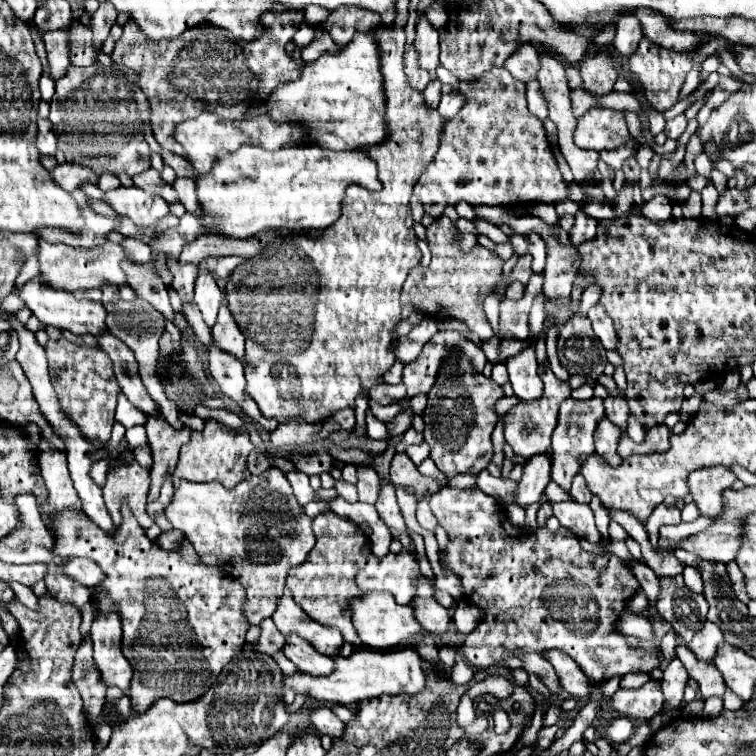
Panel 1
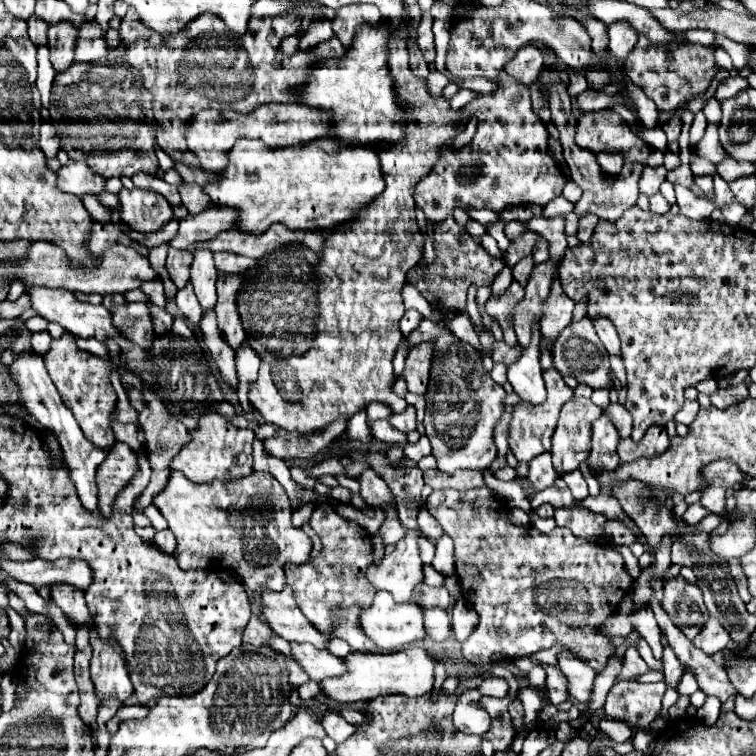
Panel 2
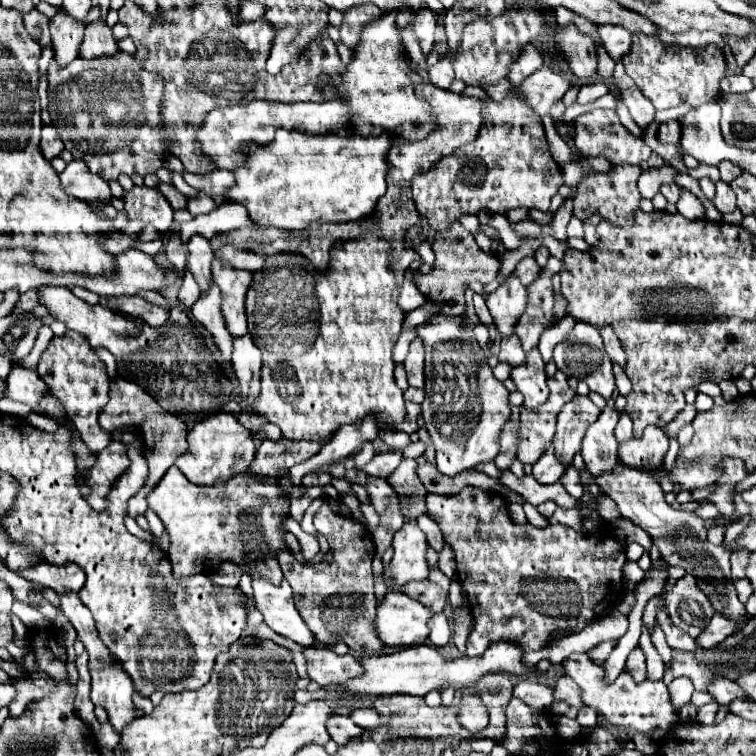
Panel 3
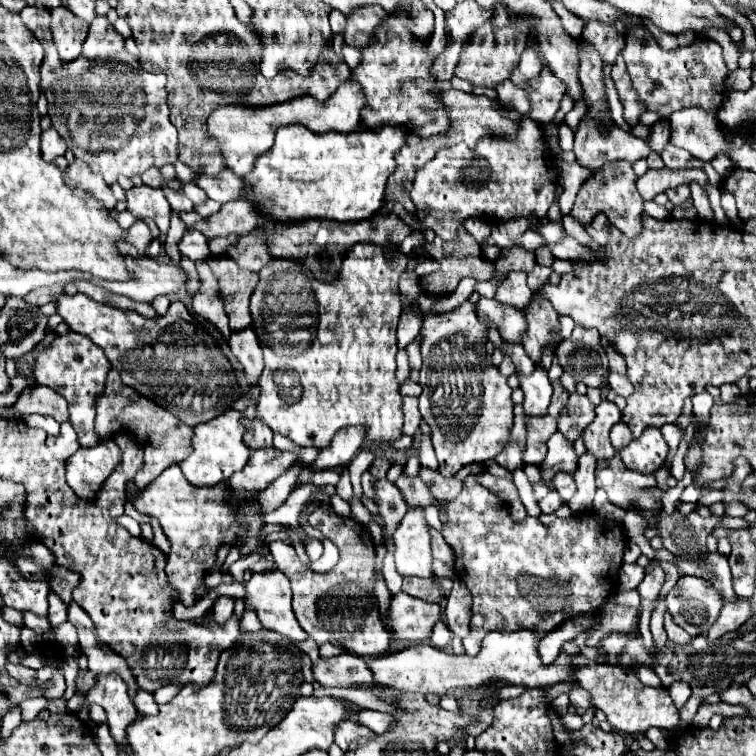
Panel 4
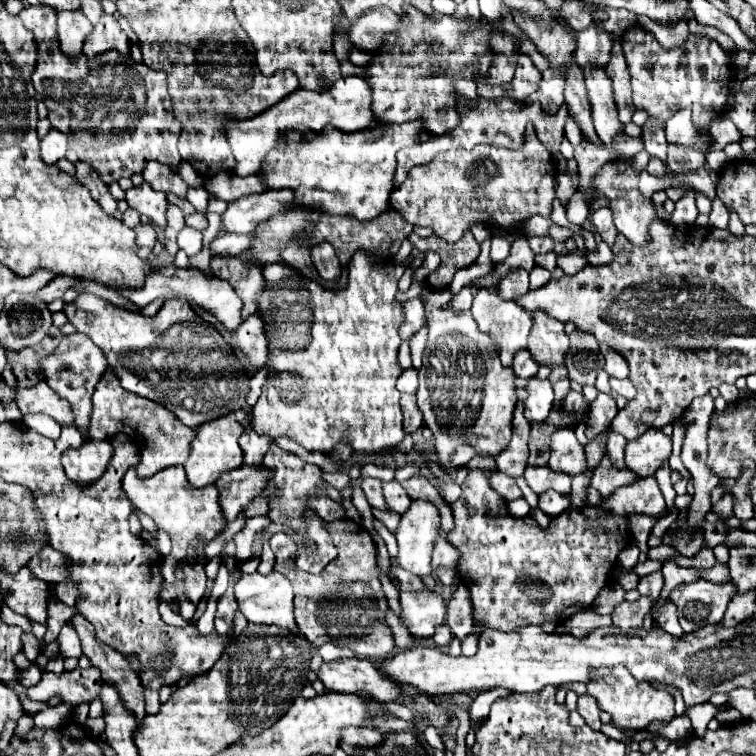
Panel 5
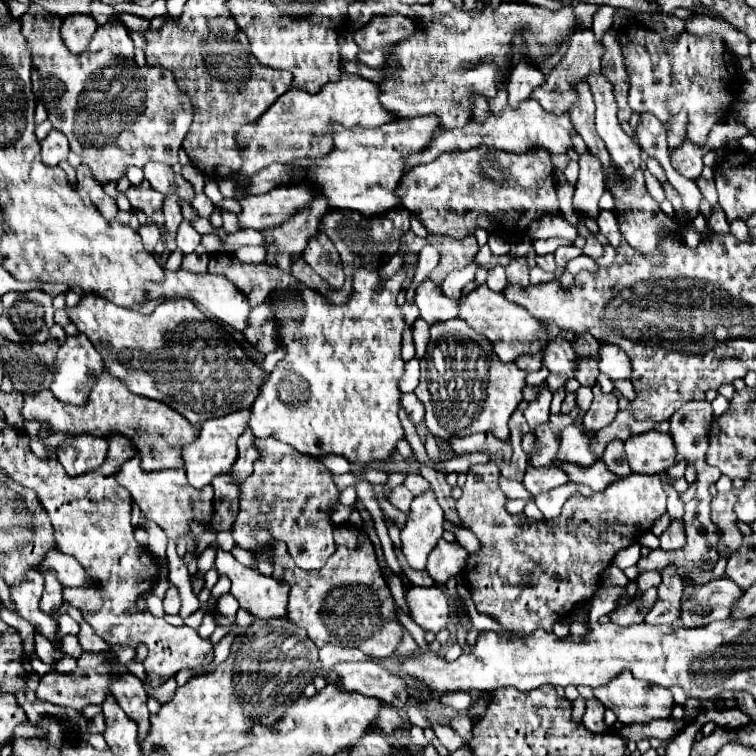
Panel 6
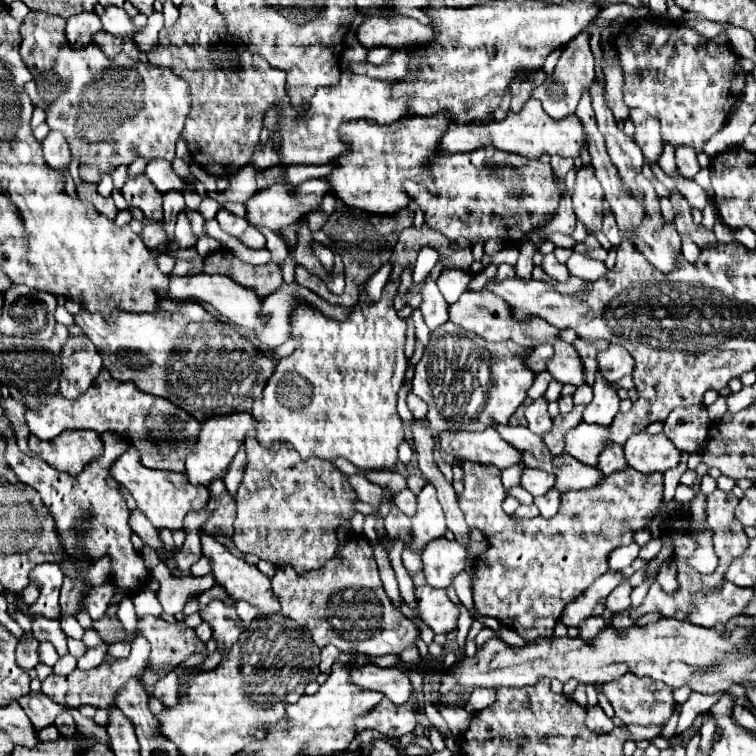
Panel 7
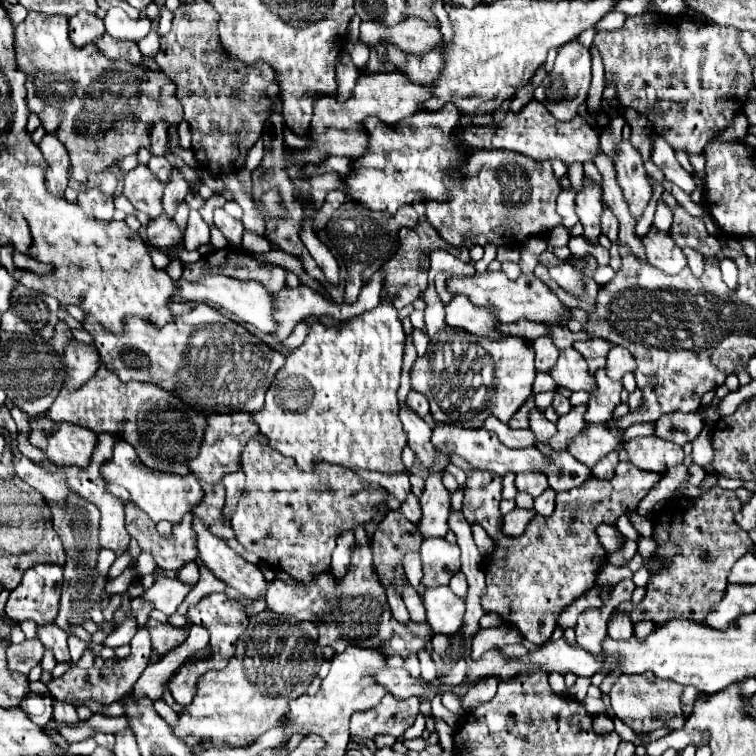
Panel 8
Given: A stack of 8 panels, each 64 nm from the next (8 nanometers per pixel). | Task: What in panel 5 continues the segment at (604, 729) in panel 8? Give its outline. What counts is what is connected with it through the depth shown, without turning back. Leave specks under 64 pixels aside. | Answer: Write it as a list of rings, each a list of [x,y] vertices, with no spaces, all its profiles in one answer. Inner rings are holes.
[[[584,694],[584,696],[578,696],[578,712],[580,716],[586,720],[586,724],[592,728],[592,730],[600,730],[600,704],[596,702],[596,698],[592,698],[590,694]]]

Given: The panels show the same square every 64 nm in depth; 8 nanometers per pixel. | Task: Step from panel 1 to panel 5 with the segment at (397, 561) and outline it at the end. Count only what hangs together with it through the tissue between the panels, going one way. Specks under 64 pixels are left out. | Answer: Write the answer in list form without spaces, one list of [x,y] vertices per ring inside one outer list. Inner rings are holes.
[[[414,500],[410,510],[402,516],[400,528],[396,532],[396,540],[398,540],[398,564],[416,574],[416,576],[424,576],[430,574],[430,558],[432,558],[432,548],[434,548],[434,540],[440,536],[440,512],[438,508],[430,502],[430,500]]]

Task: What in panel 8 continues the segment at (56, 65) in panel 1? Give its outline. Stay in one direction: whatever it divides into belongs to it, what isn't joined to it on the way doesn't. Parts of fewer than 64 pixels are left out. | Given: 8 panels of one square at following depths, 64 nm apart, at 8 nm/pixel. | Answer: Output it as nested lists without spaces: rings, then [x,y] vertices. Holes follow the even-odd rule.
[[[80,12],[80,14],[76,14],[76,16],[70,18],[70,40],[78,48],[82,48],[88,42],[94,42],[104,32],[106,32],[104,22],[96,14]]]

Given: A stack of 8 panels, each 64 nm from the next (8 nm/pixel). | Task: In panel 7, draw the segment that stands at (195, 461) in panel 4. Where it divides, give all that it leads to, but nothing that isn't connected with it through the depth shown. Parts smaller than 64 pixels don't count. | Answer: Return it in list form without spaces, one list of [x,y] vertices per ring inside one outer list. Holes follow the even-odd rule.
[[[236,412],[236,414],[226,414],[226,416],[212,416],[202,424],[198,444],[194,452],[186,458],[186,476],[192,480],[192,484],[202,484],[208,486],[216,478],[224,478],[228,472],[228,466],[236,452],[240,450],[240,444],[244,438],[256,428],[256,420],[252,418],[250,412]]]

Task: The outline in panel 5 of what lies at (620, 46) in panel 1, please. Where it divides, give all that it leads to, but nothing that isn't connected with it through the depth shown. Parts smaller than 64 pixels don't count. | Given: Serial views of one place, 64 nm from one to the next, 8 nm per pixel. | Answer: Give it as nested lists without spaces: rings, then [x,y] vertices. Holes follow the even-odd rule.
[[[592,24],[590,28],[576,34],[576,50],[572,52],[572,60],[580,66],[580,70],[584,70],[592,60],[602,68],[600,60],[610,58],[612,42],[614,42],[612,34],[598,32]]]

